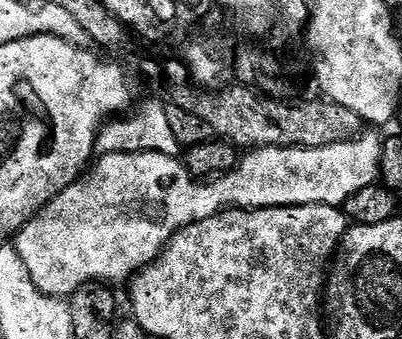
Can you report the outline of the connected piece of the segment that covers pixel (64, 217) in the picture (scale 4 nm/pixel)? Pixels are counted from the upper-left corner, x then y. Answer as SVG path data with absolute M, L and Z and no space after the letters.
M366 130L353 140L336 142L332 146L255 148L247 151L231 172L202 179L194 177L178 156L159 152L108 154L101 157L84 178L68 185L18 231L16 247L32 282L36 282L45 296L70 298L90 281L126 282L137 276L147 264L153 264L172 237L183 228L204 218L212 218L227 208L291 208L309 204L327 204L336 208L345 205L356 190L364 190L364 186L379 179L383 137L374 132L377 131Z

